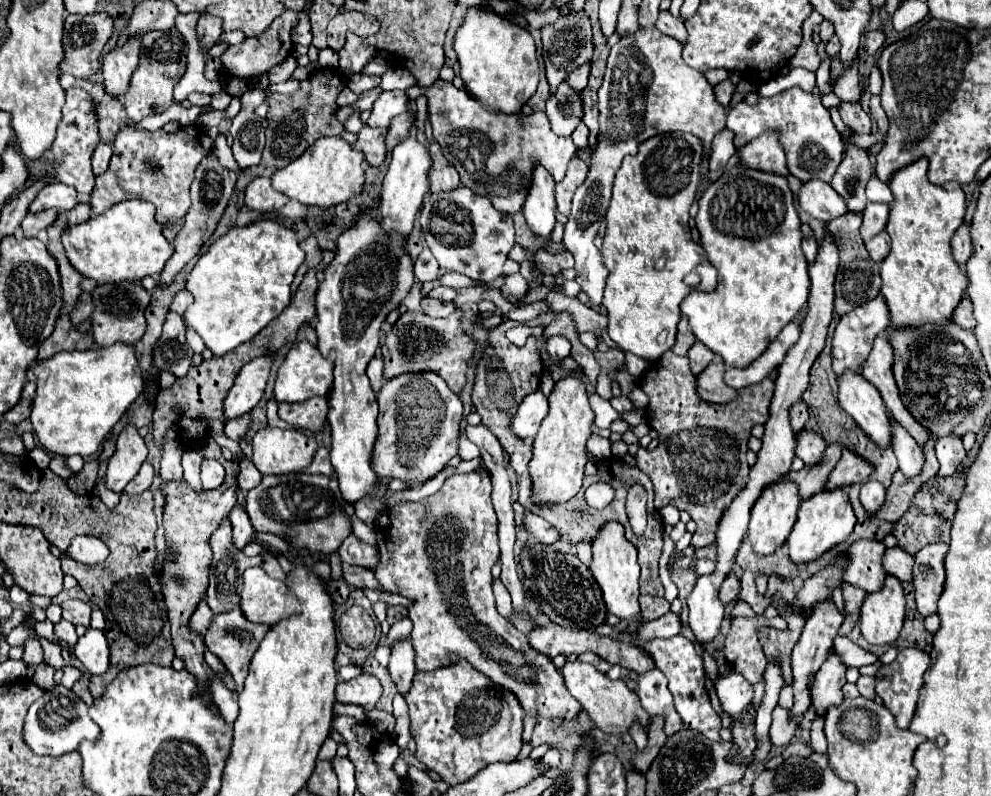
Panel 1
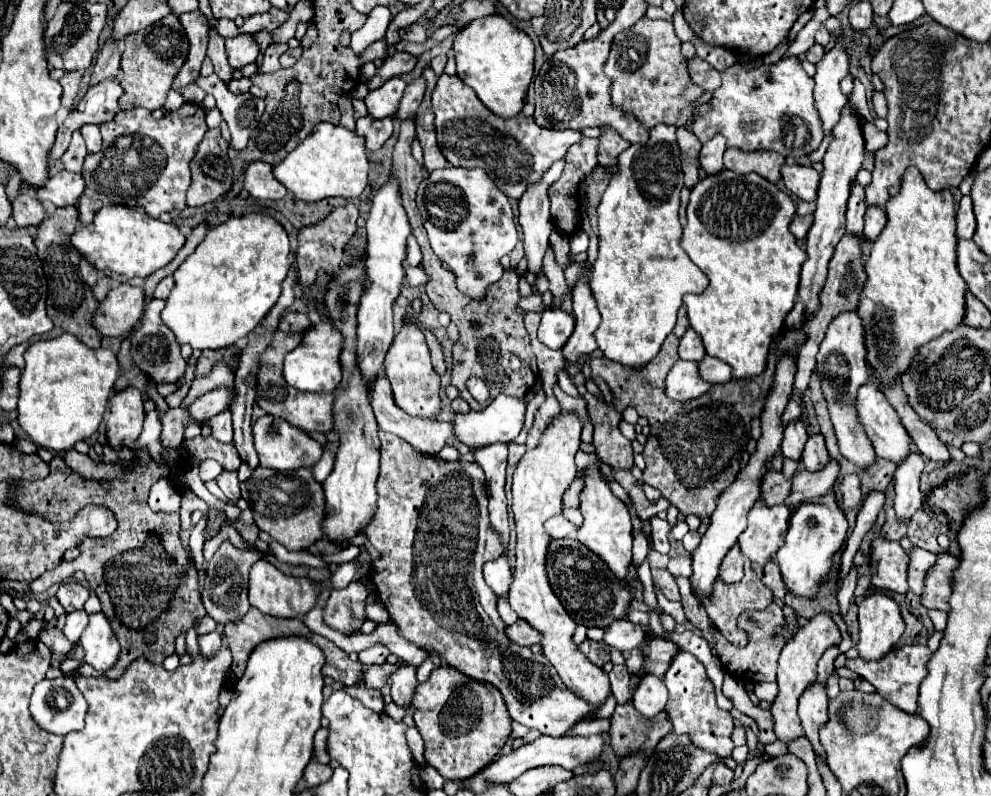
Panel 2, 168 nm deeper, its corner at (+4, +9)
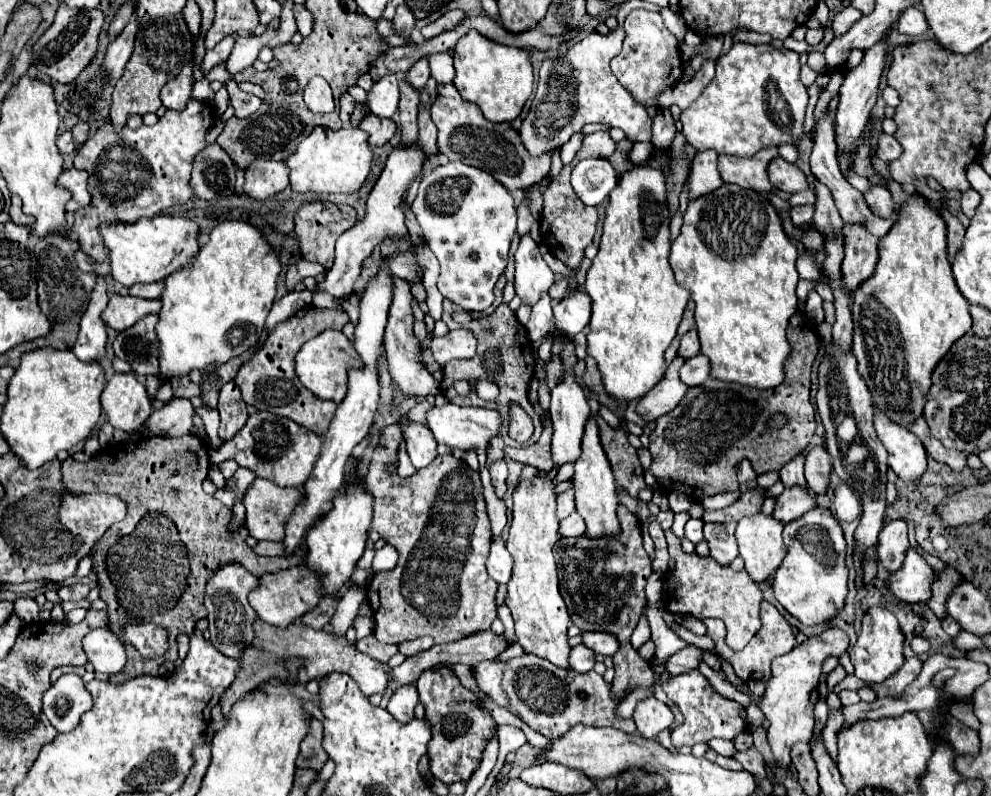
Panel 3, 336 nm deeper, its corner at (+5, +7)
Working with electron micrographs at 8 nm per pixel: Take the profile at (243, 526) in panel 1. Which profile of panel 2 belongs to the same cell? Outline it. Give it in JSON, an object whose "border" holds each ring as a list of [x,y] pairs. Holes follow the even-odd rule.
{"border":[[[221,471],[215,481],[217,481],[219,489],[225,493],[225,497],[227,497],[231,503],[235,503],[235,501],[241,497],[239,481],[237,481],[237,471]]]}

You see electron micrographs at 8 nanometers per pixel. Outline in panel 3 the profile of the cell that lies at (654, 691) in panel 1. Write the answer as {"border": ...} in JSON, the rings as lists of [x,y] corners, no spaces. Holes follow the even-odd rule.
{"border":[[[654,695],[648,699],[638,701],[636,709],[634,709],[634,721],[638,727],[638,733],[646,739],[656,737],[662,729],[670,727],[674,721],[674,715],[670,711],[670,707],[662,701],[658,701]]]}

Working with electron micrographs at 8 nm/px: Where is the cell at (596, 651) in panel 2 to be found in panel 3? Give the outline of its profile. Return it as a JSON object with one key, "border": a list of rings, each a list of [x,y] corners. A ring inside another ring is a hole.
{"border":[[[580,643],[570,651],[570,665],[576,673],[588,673],[596,665],[596,653],[584,647],[584,643]]]}

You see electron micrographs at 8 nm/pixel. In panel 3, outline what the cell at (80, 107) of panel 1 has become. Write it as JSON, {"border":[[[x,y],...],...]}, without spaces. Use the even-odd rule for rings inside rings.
{"border":[[[66,131],[58,137],[58,149],[60,149],[60,153],[74,153],[76,151],[76,143],[74,143],[70,131]]]}

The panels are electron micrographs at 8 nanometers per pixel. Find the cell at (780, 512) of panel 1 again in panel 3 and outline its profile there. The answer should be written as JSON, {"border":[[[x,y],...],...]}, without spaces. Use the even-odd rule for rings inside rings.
{"border":[[[752,515],[738,521],[736,541],[746,571],[754,581],[766,581],[786,555],[782,527],[774,515]]]}

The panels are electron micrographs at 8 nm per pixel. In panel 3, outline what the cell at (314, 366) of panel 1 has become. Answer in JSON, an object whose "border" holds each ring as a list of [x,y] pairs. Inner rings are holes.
{"border":[[[322,331],[318,337],[306,341],[302,345],[302,349],[296,353],[296,377],[300,379],[300,383],[312,391],[316,397],[320,399],[332,399],[336,403],[340,403],[346,395],[346,373],[348,369],[360,367],[358,355],[352,347],[352,343],[348,341],[348,337],[342,331]]]}

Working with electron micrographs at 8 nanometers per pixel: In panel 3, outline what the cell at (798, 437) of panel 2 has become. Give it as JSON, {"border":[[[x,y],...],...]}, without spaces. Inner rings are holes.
{"border":[[[804,453],[796,455],[794,459],[790,459],[782,469],[780,469],[780,481],[786,485],[786,487],[792,487],[792,485],[806,485],[806,479],[804,479]]]}

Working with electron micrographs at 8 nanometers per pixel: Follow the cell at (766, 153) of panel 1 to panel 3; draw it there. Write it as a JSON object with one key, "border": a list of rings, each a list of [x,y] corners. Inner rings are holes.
{"border":[[[766,147],[766,149],[758,151],[752,159],[720,155],[718,171],[726,183],[736,183],[746,189],[770,193],[772,183],[768,179],[768,163],[776,157],[778,157],[776,147]]]}

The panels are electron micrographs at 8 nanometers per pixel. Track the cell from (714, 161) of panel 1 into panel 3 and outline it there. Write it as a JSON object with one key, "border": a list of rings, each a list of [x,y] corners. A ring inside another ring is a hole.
{"border":[[[706,149],[694,155],[688,185],[690,185],[690,199],[706,195],[722,185],[722,179],[718,173],[718,153],[716,151]]]}

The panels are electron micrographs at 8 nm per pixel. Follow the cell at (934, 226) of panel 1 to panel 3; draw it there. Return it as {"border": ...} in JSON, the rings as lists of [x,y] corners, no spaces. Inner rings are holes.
{"border":[[[912,195],[900,205],[898,219],[880,239],[880,263],[876,263],[876,275],[862,283],[852,297],[854,317],[854,341],[852,351],[858,359],[858,371],[864,377],[874,407],[888,415],[892,421],[908,427],[922,415],[924,397],[930,389],[930,373],[936,363],[946,355],[960,335],[966,335],[972,327],[968,313],[968,301],[960,295],[952,275],[952,263],[946,253],[946,223],[936,215],[936,209],[924,199],[924,195]]]}

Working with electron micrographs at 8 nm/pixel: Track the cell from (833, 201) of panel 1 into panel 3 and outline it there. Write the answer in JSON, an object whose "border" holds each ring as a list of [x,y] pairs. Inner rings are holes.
{"border":[[[778,157],[770,163],[768,175],[770,175],[772,185],[776,189],[786,191],[786,193],[798,193],[798,191],[808,189],[808,181],[806,181],[804,171],[800,171],[798,165],[784,161],[782,157]]]}

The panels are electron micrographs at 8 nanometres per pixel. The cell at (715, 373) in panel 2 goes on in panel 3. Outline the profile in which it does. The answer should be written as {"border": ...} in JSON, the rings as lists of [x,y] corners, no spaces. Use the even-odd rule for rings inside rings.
{"border":[[[696,355],[692,359],[686,359],[684,367],[680,369],[680,379],[688,385],[688,387],[696,387],[700,383],[704,383],[704,379],[710,377],[710,363],[704,355]]]}

